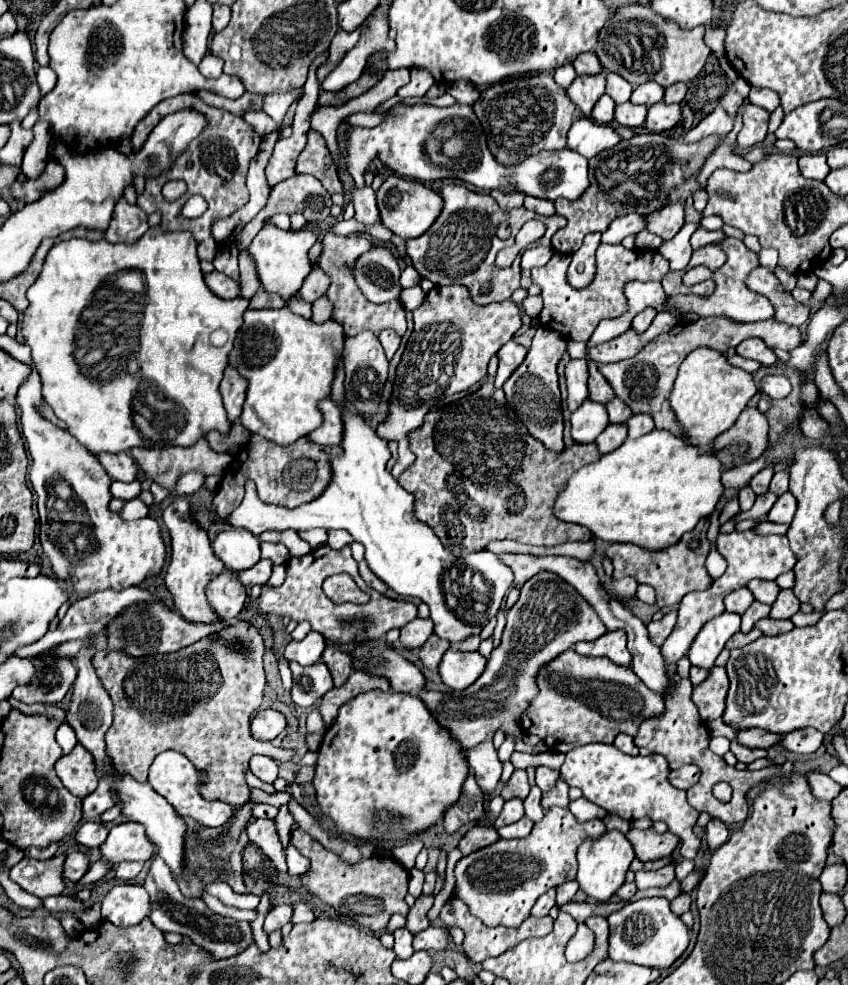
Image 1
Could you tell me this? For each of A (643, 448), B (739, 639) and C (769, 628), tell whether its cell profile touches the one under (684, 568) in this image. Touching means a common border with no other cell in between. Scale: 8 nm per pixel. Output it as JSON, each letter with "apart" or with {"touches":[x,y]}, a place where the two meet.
{"A":{"touches":[645,549]},"B":"apart","C":"apart"}

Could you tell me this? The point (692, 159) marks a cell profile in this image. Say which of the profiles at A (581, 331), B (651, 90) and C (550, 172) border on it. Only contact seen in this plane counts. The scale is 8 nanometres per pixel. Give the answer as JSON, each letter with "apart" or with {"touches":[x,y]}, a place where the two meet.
{"A":{"touches":[563,252]},"B":"apart","C":{"touches":[582,190]}}

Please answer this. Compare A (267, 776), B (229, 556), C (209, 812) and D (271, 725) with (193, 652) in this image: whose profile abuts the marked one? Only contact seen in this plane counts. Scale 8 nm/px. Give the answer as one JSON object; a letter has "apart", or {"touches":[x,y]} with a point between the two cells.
{"A":{"touches":[263,754]},"B":"apart","C":{"touches":[198,782]},"D":{"touches":[250,732]}}

